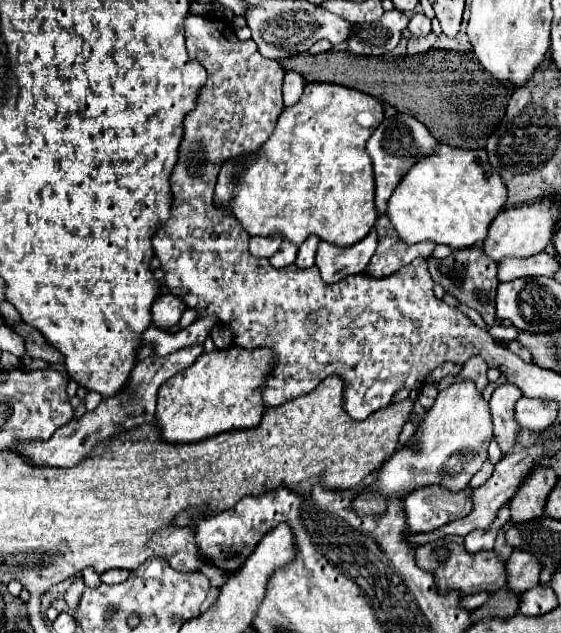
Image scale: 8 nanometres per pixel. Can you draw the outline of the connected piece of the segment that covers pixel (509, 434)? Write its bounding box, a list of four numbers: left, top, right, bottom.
[489,384,523,454]

